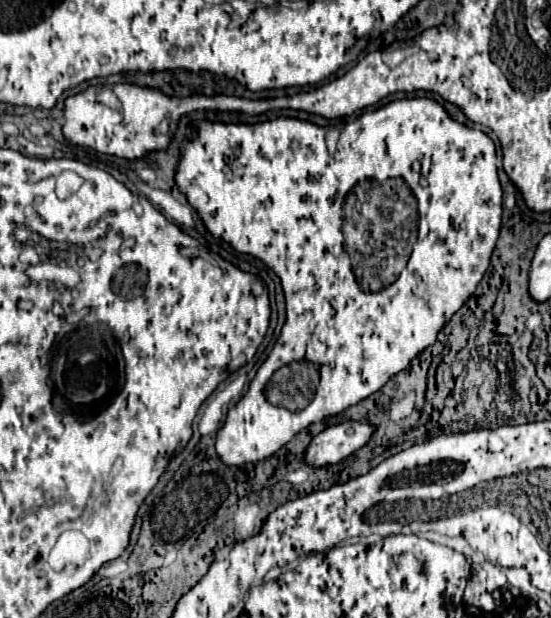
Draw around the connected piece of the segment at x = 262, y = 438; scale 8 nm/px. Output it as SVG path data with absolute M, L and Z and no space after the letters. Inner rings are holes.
M400 99L400 101L390 101L388 105L382 105L380 109L366 111L364 115L360 115L358 119L354 119L352 123L346 123L342 127L334 153L330 153L328 147L326 147L326 129L324 127L318 127L318 125L312 125L312 123L306 123L306 121L298 121L298 119L280 117L280 119L264 121L264 123L258 123L258 125L222 125L222 123L198 121L198 137L192 143L188 143L184 147L184 151L182 151L182 161L180 161L178 171L176 171L176 183L178 183L180 191L188 197L188 203L198 211L198 215L206 223L208 231L214 237L220 237L220 239L228 241L236 251L260 257L282 279L282 289L284 289L284 295L286 295L286 323L282 327L280 339L276 341L276 345L270 351L268 359L258 369L256 377L252 379L248 393L228 411L226 423L218 431L216 451L218 451L220 459L226 465L256 463L256 461L262 461L266 457L272 457L278 449L282 449L294 435L298 435L308 425L318 423L318 421L322 421L326 417L338 415L344 409L356 405L358 401L362 401L362 399L370 397L372 393L376 393L378 389L382 389L382 385L392 375L396 375L402 369L406 369L414 357L418 357L422 351L426 351L430 345L434 345L438 333L450 323L450 319L460 311L460 307L472 297L472 293L476 291L476 287L482 281L484 273L488 271L490 257L492 257L492 251L496 247L496 239L498 239L498 233L500 233L500 219L502 219L502 189L500 189L500 181L498 181L498 173L496 173L496 149L494 149L492 139L488 135L484 135L482 131L468 129L468 127L456 123L454 119L448 117L444 107L440 107L432 99ZM362 177L376 179L376 181L402 177L406 181L406 185L410 187L410 191L414 193L414 197L418 199L418 215L420 215L418 241L416 241L414 251L412 251L412 255L408 259L408 265L402 269L398 279L388 289L384 289L380 293L372 293L372 295L364 293L358 287L358 283L354 279L354 273L352 273L352 267L350 267L349 255L344 249L344 237L342 237L342 207L344 207L344 199L346 199L348 191ZM290 361L312 361L312 363L320 365L320 387L316 391L316 397L306 409L296 411L296 413L292 413L292 411L288 411L284 407L276 407L276 405L268 403L266 397L264 397L264 385L268 383L272 373L276 369L280 369L282 365L288 365Z

